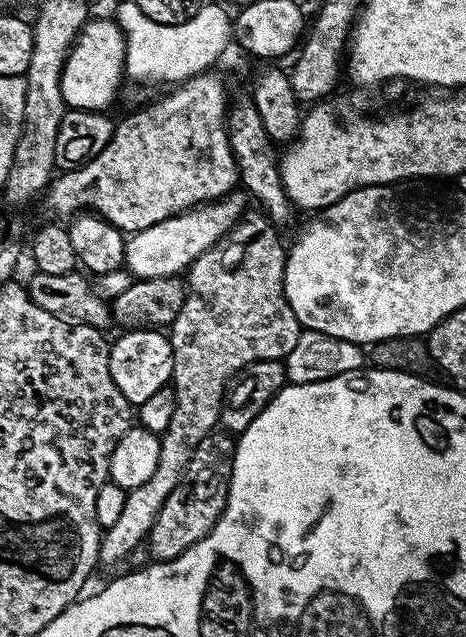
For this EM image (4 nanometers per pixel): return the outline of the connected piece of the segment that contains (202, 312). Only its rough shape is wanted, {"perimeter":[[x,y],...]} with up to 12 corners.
{"perimeter":[[241,215],[195,259],[170,325],[174,413],[158,466],[100,536],[101,564],[147,540],[243,367],[302,328],[285,244]]}

